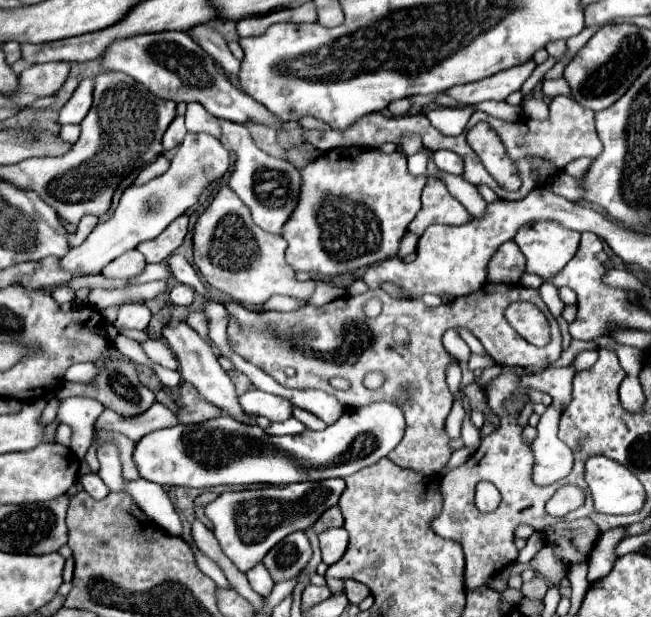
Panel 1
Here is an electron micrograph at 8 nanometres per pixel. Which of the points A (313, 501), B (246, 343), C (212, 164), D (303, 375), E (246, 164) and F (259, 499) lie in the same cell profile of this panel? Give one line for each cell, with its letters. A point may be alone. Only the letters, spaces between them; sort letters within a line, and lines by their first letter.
A F
B D
C
E

